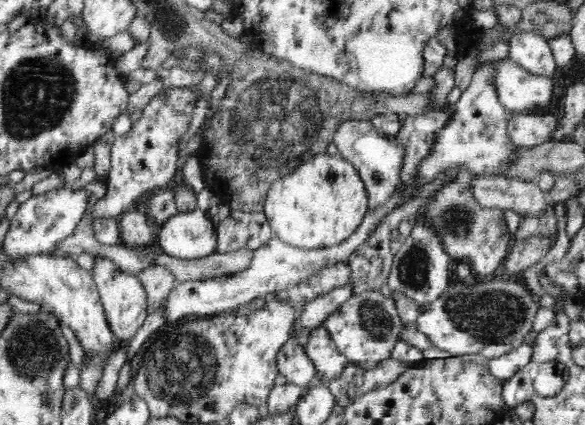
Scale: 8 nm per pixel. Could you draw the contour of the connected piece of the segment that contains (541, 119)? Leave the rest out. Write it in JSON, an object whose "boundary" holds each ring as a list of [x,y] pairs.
{"boundary":[[[548,113],[518,116],[508,122],[513,142],[521,148],[552,143],[559,130],[559,119]]]}

